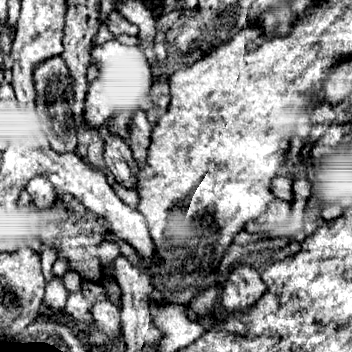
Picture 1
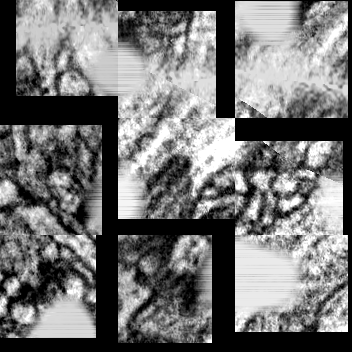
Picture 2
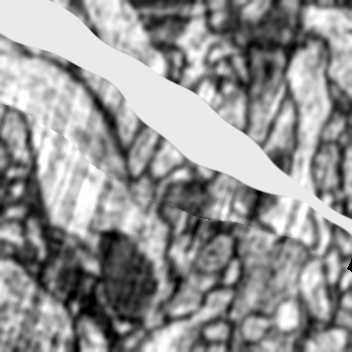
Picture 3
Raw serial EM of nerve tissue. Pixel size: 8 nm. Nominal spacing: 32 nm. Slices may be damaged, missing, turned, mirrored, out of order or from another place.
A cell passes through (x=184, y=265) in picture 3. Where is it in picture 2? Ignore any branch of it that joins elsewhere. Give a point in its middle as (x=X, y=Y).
(x=83, y=166)

